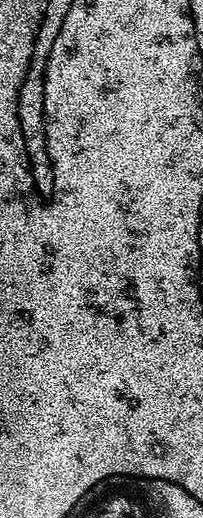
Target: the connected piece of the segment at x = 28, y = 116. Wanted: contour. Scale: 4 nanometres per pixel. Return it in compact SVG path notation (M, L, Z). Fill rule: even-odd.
M36 17L36 25L34 25L34 53L26 71L26 77L22 81L22 91L20 91L20 101L18 101L18 115L22 121L22 129L24 129L24 137L30 149L30 155L34 159L34 171L36 171L36 181L40 185L42 191L50 191L50 183L54 181L54 159L50 155L48 149L48 109L46 109L46 93L48 93L48 73L50 73L50 61L52 61L52 53L56 47L56 41L62 39L64 33L64 25L66 25L66 17Z

